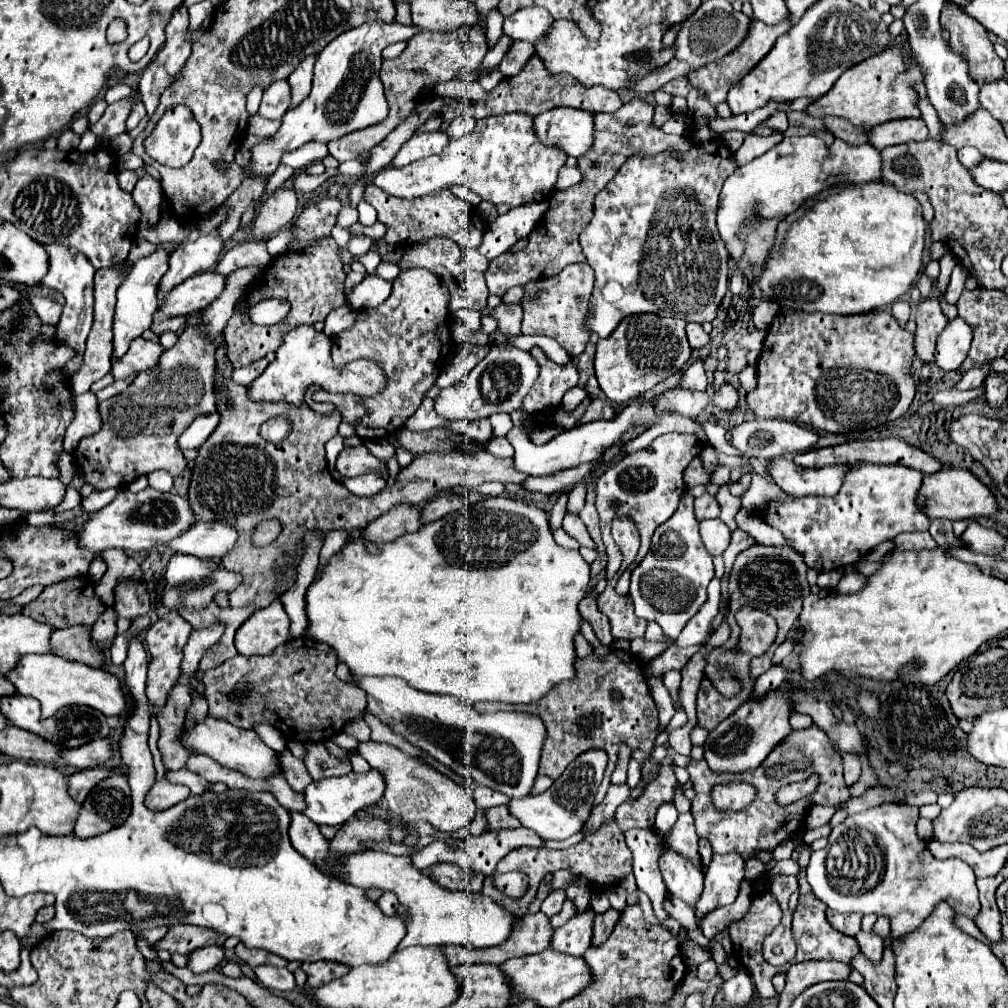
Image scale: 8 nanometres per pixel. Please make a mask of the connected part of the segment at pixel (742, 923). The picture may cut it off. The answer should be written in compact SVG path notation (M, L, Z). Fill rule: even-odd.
M761 891L757 893L757 897L753 897L751 901L751 907L747 914L737 923L733 923L729 927L729 933L731 933L731 943L733 943L733 955L737 957L737 961L749 971L749 975L753 977L755 981L755 987L759 991L761 997L773 997L775 995L775 989L771 984L771 977L777 975L777 973L783 973L787 971L787 965L783 967L773 967L773 965L767 963L761 955L761 945L763 945L763 939L781 923L781 907L777 905L777 899L769 893L769 891Z

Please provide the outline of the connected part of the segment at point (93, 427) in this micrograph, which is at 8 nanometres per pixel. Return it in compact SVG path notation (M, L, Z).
M87 391L83 395L73 397L73 421L65 433L65 451L71 453L73 445L79 443L81 437L97 433L101 429L101 417L97 411L97 397L95 393Z

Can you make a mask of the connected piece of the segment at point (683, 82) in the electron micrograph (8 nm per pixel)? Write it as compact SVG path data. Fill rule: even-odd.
M677 77L669 83L665 83L665 87L663 87L663 91L667 91L669 95L683 95L683 97L689 93L689 89L691 89L691 85L689 85L687 77Z

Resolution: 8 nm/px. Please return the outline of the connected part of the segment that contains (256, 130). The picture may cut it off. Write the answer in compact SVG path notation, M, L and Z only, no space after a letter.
M261 115L249 117L249 133L255 137L269 137L269 133L277 133L281 119L263 119Z

